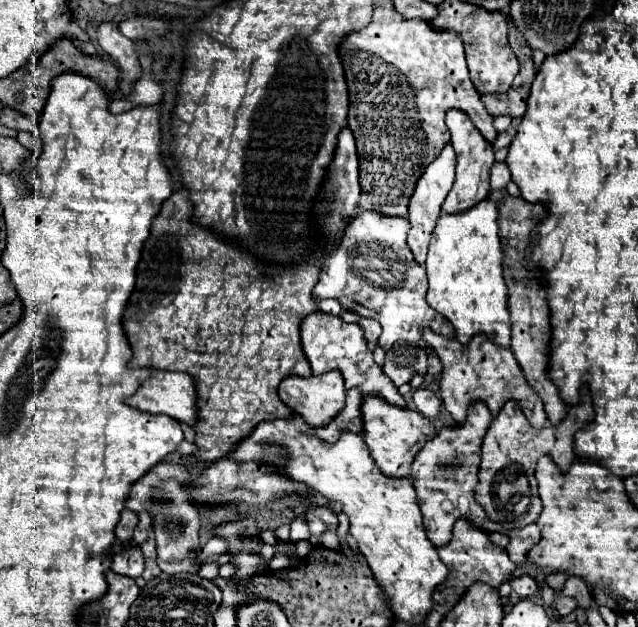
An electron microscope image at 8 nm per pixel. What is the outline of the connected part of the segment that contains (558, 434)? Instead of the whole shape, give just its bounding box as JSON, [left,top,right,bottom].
[476,402,576,528]

